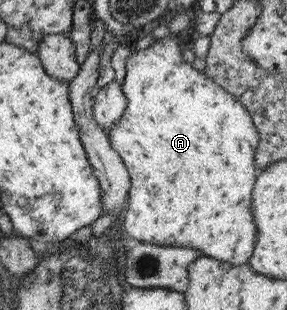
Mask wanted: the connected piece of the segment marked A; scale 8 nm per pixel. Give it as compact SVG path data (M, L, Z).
M178 35L164 36L155 40L145 49L136 50L125 61L125 76L120 87L127 99L127 104L123 114L109 127L106 133L110 148L120 156L129 175L128 197L121 217L122 229L140 243L189 247L201 251L202 256L211 257L213 260L230 265L240 265L248 261L257 236L251 210L251 193L258 172L253 161L255 149L258 146L259 133L251 120L251 115L234 96L209 80L204 72L196 70L182 58L181 43Z

